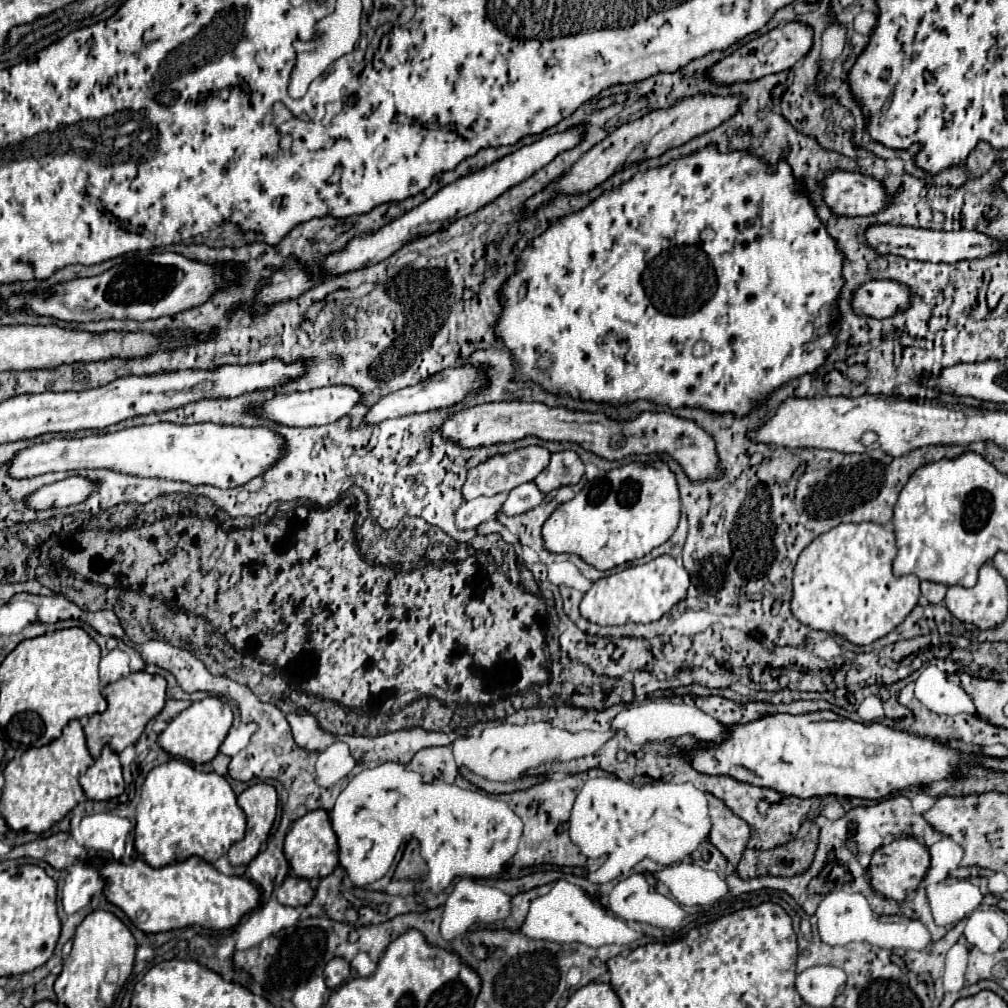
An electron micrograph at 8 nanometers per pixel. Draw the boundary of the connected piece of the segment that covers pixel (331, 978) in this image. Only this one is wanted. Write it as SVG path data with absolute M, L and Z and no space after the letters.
M340 957L332 959L332 961L326 965L326 969L324 969L324 981L326 981L326 985L328 985L330 989L342 985L348 977L350 977L350 965L348 965L344 959L340 959Z

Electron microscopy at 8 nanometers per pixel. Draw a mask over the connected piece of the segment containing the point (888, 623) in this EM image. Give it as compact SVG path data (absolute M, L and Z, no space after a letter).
M840 523L816 537L800 555L794 569L794 617L810 629L840 635L856 645L872 641L896 629L916 607L920 579L916 575L894 577L894 533L876 523Z

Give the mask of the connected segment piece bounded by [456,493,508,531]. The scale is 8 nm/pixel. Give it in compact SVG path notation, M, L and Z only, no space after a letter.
M498 493L494 497L476 497L472 501L464 501L456 511L456 525L460 531L476 529L480 523L488 521L492 515L496 515L502 509L502 503L506 501L506 493Z

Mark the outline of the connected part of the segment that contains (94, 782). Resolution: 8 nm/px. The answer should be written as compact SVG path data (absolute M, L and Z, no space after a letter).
M104 747L102 755L94 761L94 765L84 775L80 775L80 785L86 797L94 801L108 801L118 797L124 791L118 755L110 747Z

